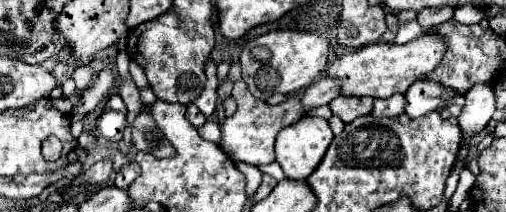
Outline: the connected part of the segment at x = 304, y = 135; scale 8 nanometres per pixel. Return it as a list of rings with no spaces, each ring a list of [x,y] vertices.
[[[303,116],[295,124],[283,128],[275,140],[275,154],[277,162],[281,164],[285,178],[289,180],[307,180],[307,176],[319,166],[323,160],[329,144],[333,140],[333,132],[329,128],[329,122],[325,118],[315,116]]]

